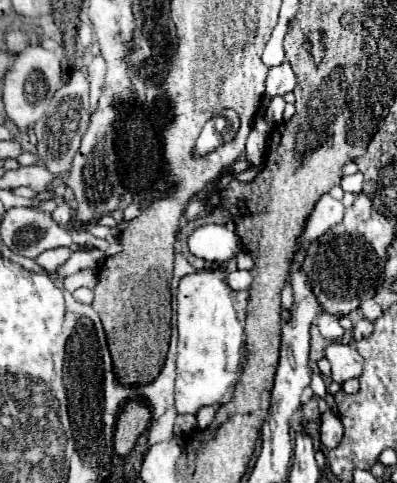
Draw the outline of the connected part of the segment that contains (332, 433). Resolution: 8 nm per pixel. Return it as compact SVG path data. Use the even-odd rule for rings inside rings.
M334 411L322 413L320 421L322 421L322 425L320 425L320 439L322 439L324 449L330 451L330 449L334 449L334 447L342 441L344 429L342 429L340 417L338 417Z

